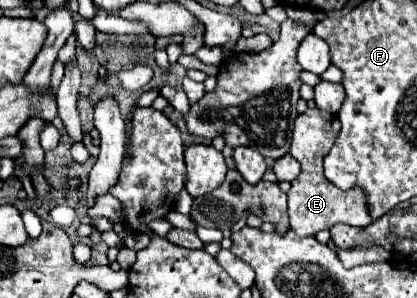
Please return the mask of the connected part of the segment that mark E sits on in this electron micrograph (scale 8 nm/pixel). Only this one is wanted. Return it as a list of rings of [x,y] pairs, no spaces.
[[[308,109],[306,113],[296,117],[290,155],[300,163],[302,171],[291,182],[291,188],[287,192],[287,203],[290,225],[298,235],[314,235],[322,229],[334,227],[336,223],[346,223],[352,227],[366,227],[372,223],[372,219],[368,217],[368,205],[364,205],[364,193],[360,193],[358,189],[344,193],[324,177],[322,159],[334,145],[338,131],[340,121],[332,113],[324,113],[320,109]]]

